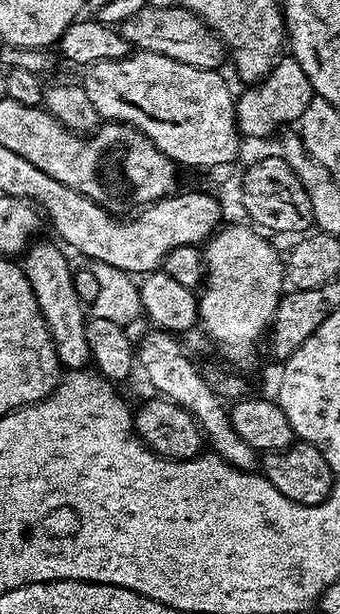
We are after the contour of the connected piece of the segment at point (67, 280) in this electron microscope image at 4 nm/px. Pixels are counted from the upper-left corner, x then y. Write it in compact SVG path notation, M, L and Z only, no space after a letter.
M46 240L39 244L31 243L21 257L20 267L32 286L32 294L40 306L40 314L50 331L59 365L66 370L86 368L91 363L86 341L88 312L76 294L76 286L73 285L75 269L70 268L66 261L67 253L57 243L54 244L49 244Z

